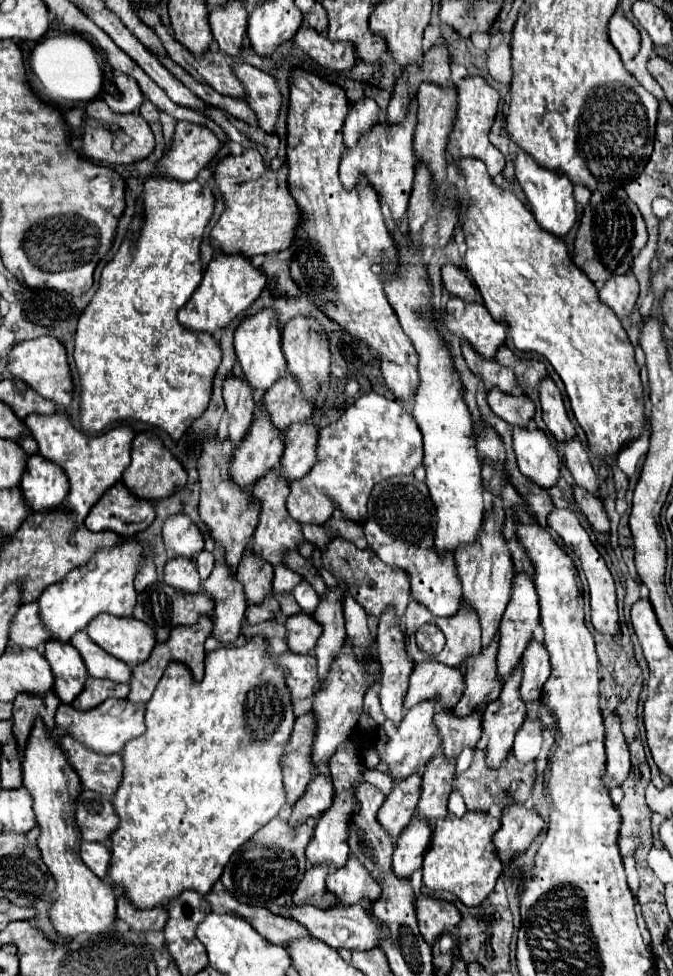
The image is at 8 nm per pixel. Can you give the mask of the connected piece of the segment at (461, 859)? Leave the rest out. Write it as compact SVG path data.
M468 811L464 817L448 813L444 819L434 821L432 843L424 855L422 880L424 887L432 893L450 891L466 907L480 907L484 899L494 891L496 879L502 873L502 861L494 853L492 835L498 831L500 821L488 813Z

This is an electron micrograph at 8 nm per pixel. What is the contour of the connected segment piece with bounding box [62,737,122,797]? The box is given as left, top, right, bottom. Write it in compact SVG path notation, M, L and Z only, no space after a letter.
M66 737L62 741L62 747L66 749L72 767L80 775L84 789L98 791L108 797L114 795L114 789L118 789L122 781L122 757L118 753L114 755L94 753L92 749L86 749L86 745L74 741L72 737Z

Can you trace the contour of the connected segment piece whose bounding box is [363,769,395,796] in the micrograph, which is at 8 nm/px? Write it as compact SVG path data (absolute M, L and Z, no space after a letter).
M366 769L363 774L365 781L376 786L385 796L388 796L395 784L394 780L385 773L375 769Z

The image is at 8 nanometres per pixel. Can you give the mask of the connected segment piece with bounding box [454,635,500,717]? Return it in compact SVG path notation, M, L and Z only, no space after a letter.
M498 635L494 637L494 643L490 643L488 647L482 647L478 657L470 657L470 661L466 663L466 689L464 689L462 699L454 707L454 715L456 717L466 717L474 709L482 711L486 701L494 701L498 697L500 683L498 683L498 671L494 669L494 665L496 665L496 651L498 651Z

